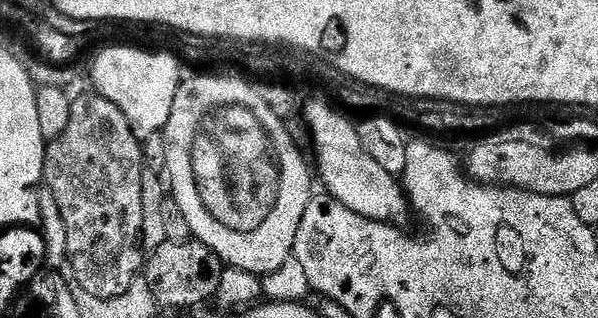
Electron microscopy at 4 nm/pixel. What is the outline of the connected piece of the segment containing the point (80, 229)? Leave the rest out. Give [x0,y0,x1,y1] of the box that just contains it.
[43,93,145,298]

